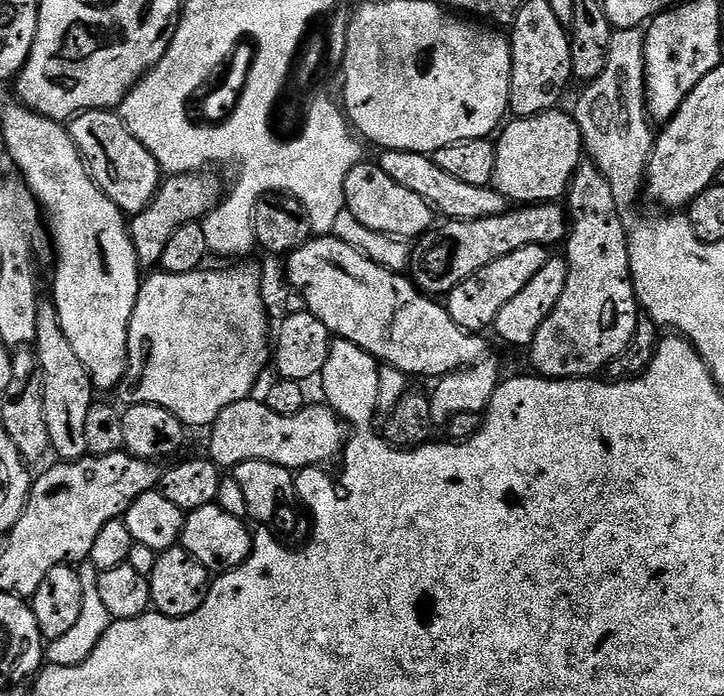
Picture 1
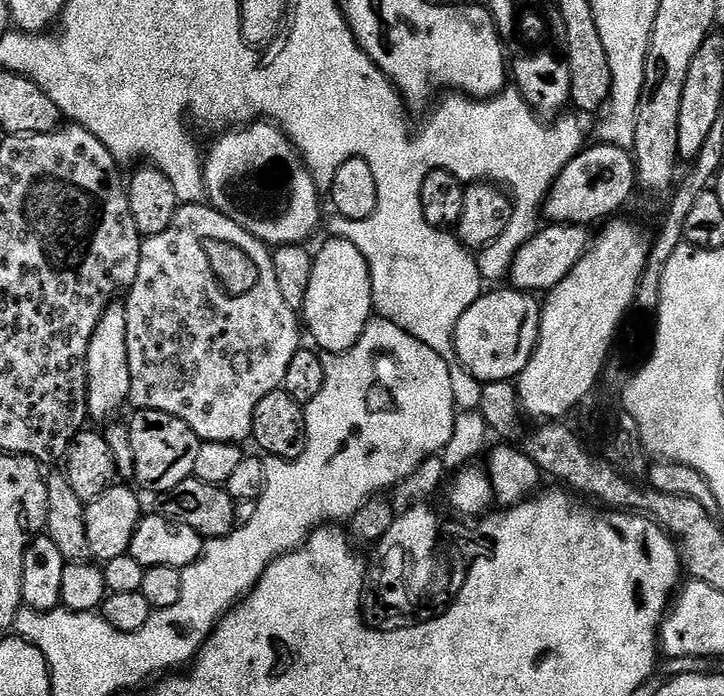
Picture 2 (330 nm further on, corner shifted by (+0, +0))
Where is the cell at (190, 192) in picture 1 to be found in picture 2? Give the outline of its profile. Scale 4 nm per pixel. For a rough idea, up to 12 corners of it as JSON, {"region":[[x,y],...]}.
{"region":[[108,305],[86,354],[88,418],[129,403],[125,305]]}

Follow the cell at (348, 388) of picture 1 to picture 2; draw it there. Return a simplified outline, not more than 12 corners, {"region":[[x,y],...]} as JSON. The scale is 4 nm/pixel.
{"region":[[353,242],[315,249],[302,309],[321,353],[350,350],[373,319]]}

